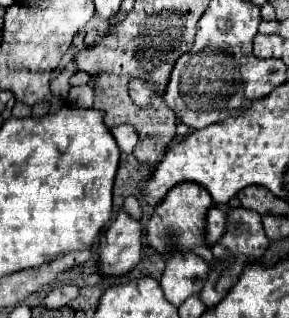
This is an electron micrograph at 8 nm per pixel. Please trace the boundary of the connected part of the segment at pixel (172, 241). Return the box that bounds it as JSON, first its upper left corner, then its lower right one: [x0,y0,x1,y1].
[145,182,213,264]

